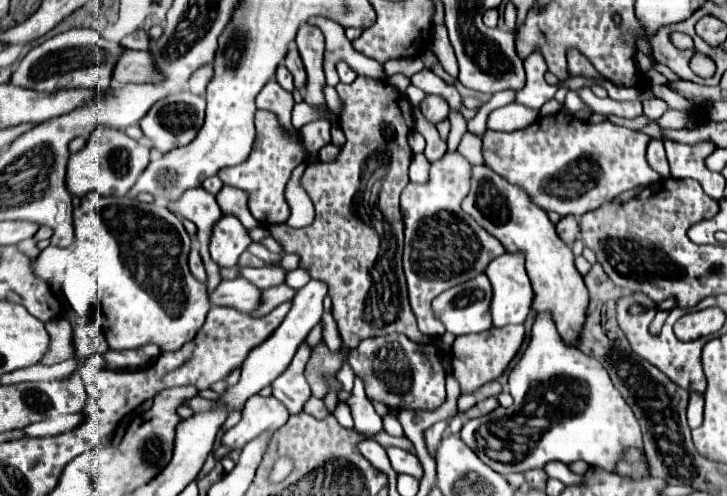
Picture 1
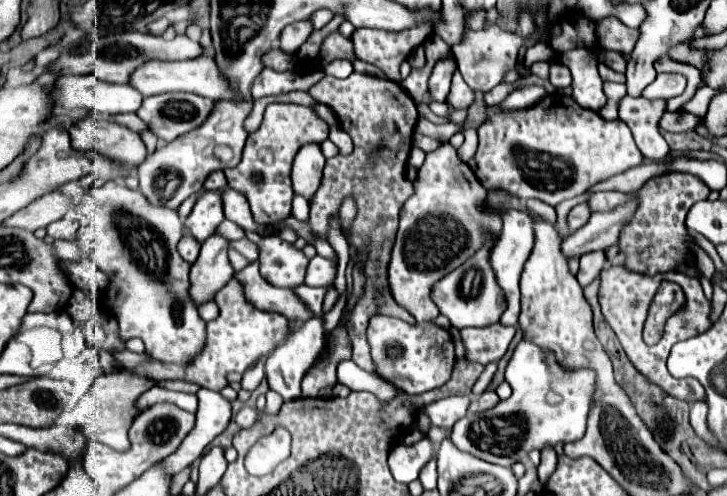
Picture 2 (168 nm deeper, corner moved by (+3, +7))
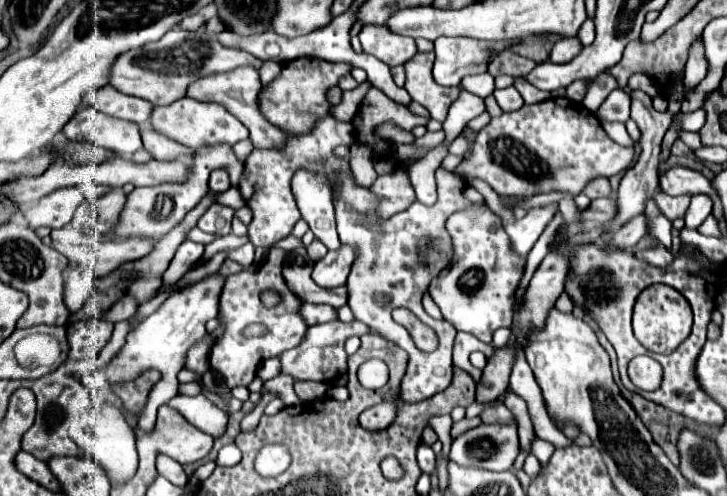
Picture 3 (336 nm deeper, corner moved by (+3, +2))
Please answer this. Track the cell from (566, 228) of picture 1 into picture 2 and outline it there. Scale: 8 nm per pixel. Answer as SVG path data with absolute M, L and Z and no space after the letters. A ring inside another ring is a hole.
M582 202L582 204L574 206L572 212L568 214L568 226L570 226L570 230L574 232L574 230L578 230L580 226L584 226L584 224L588 222L590 214L592 214L592 210L590 210L588 202Z

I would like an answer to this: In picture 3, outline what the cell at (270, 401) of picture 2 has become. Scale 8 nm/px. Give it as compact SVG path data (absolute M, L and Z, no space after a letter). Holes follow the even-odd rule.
M278 375L278 377L274 377L274 379L270 379L270 381L264 383L264 391L278 395L278 399L280 399L284 405L302 403L302 401L296 397L292 385L294 385L294 383L288 379L288 375Z

